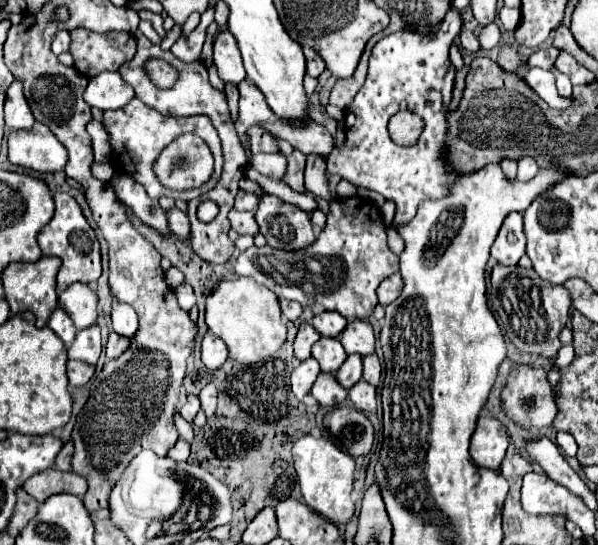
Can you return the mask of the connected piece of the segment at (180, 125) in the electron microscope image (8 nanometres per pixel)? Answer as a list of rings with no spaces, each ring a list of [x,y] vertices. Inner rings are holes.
[[[133,99],[129,105],[125,105],[123,109],[117,109],[117,111],[103,111],[103,129],[107,131],[109,135],[109,145],[111,145],[111,165],[117,169],[117,171],[123,171],[127,173],[129,177],[133,177],[135,181],[139,181],[147,195],[151,199],[161,199],[161,197],[171,197],[171,199],[181,199],[181,201],[191,201],[195,197],[201,197],[205,193],[209,193],[219,177],[221,177],[221,171],[223,171],[223,153],[221,153],[221,141],[215,133],[215,127],[211,125],[211,121],[203,115],[191,115],[191,117],[165,117],[161,115],[159,111],[147,107],[145,103],[141,103],[139,99]],[[183,131],[187,133],[195,133],[199,135],[211,149],[213,157],[215,157],[215,169],[213,169],[213,175],[211,179],[199,187],[199,189],[191,189],[191,191],[171,191],[171,189],[165,189],[157,177],[153,175],[151,171],[151,165],[155,161],[155,157],[161,153],[161,149],[165,145],[169,145],[177,135],[181,135]]]

